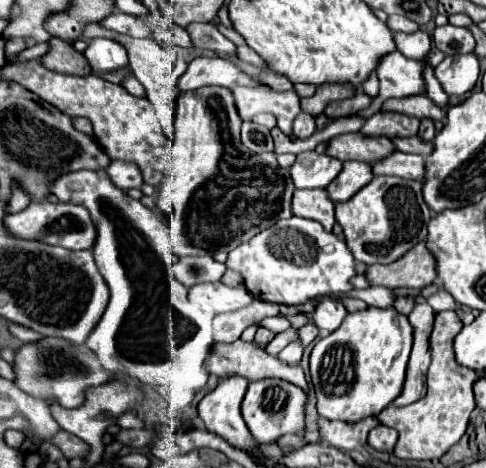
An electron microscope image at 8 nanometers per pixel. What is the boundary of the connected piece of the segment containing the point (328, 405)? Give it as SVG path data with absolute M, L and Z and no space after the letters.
M369 307L365 311L349 313L337 331L317 341L309 357L317 413L325 419L347 423L371 415L377 417L403 389L413 341L411 333L413 329L409 319L393 307Z

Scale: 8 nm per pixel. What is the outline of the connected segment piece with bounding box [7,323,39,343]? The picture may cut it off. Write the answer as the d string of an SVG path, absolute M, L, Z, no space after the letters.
M7 323L7 325L9 325L9 331L11 331L17 339L21 339L23 343L27 343L27 341L39 341L39 333L31 331L31 329L27 329L27 327L15 325L15 323Z

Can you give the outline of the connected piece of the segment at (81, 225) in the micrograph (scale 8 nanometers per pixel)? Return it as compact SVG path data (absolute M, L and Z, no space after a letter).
M31 201L31 205L19 213L5 217L5 227L23 239L37 239L65 249L91 249L97 239L97 229L91 221L89 211L83 205L73 203L49 203L49 201Z

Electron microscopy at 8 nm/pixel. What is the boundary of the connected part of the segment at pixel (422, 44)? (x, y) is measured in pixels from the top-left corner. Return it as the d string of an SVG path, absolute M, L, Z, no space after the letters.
M415 31L411 35L403 35L403 33L393 33L395 41L399 43L399 51L411 59L419 59L425 63L425 55L431 49L431 39L425 31Z

